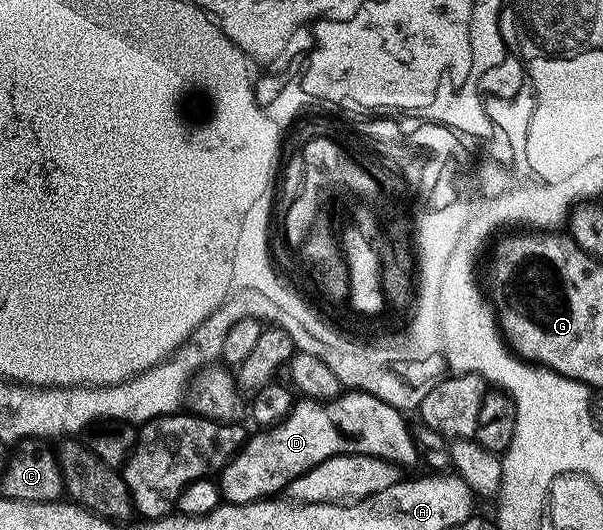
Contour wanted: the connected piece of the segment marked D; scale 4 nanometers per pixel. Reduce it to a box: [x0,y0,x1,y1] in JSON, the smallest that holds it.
[221,391,418,505]

